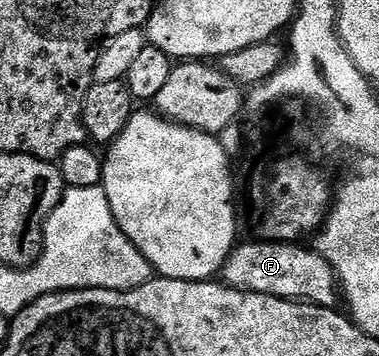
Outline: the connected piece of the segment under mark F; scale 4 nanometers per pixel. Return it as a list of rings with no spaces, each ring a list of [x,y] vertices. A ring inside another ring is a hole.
[[[246,242],[235,245],[228,260],[223,264],[220,278],[225,285],[237,290],[260,292],[293,302],[314,302],[318,306],[337,307],[340,302],[340,287],[334,270],[313,249],[306,244],[289,242]]]

